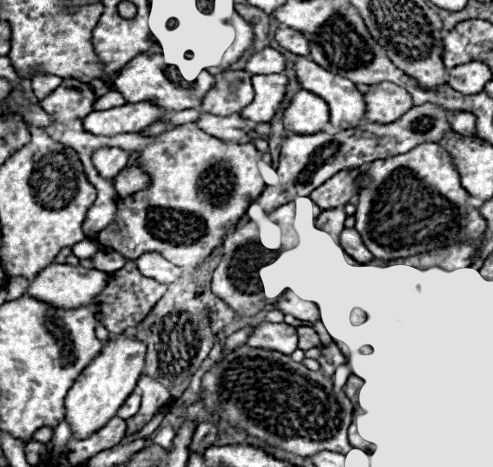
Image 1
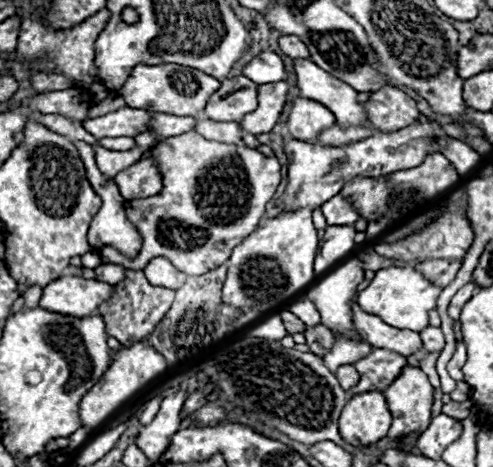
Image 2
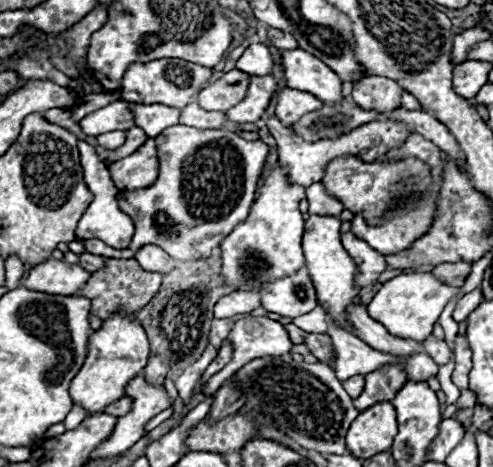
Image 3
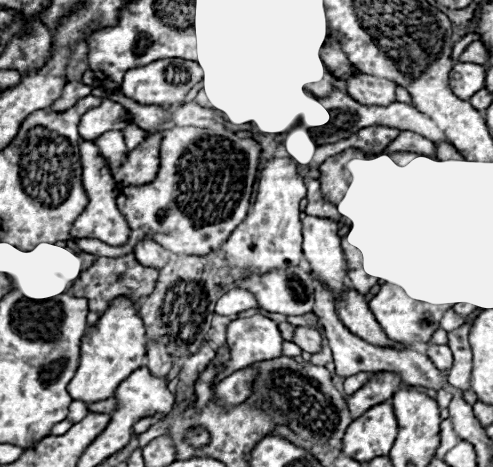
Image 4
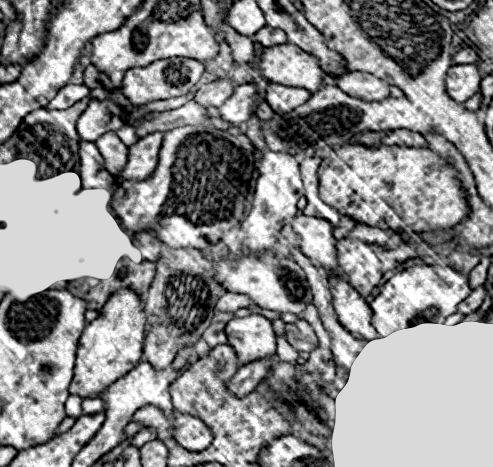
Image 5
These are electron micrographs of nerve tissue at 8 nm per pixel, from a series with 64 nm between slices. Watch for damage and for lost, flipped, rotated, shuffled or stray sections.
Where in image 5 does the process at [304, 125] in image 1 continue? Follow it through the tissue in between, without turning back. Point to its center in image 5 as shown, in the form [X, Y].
[283, 99]

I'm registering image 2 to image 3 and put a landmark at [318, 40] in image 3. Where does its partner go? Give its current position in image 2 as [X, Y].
[324, 47]

